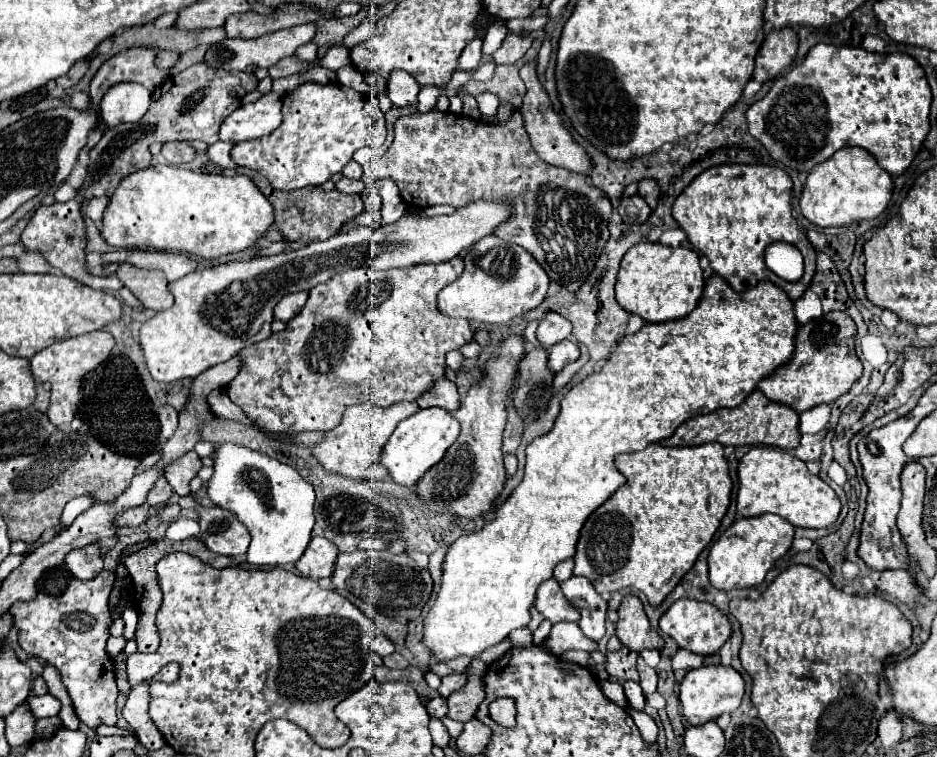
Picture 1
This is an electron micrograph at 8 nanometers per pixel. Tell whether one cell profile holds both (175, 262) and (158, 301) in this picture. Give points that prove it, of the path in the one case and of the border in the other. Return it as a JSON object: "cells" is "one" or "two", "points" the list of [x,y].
{"cells":"two","points":[[120,264],[129,263],[135,265],[136,267],[141,267],[142,269],[162,270],[166,274],[166,277],[168,278],[169,282]]}

